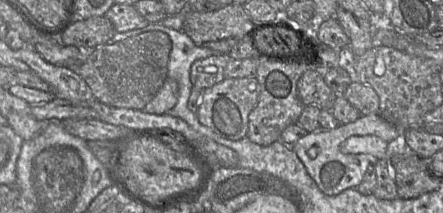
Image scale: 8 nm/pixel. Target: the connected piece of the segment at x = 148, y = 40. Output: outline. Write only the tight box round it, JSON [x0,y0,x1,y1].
[76,31,171,110]

